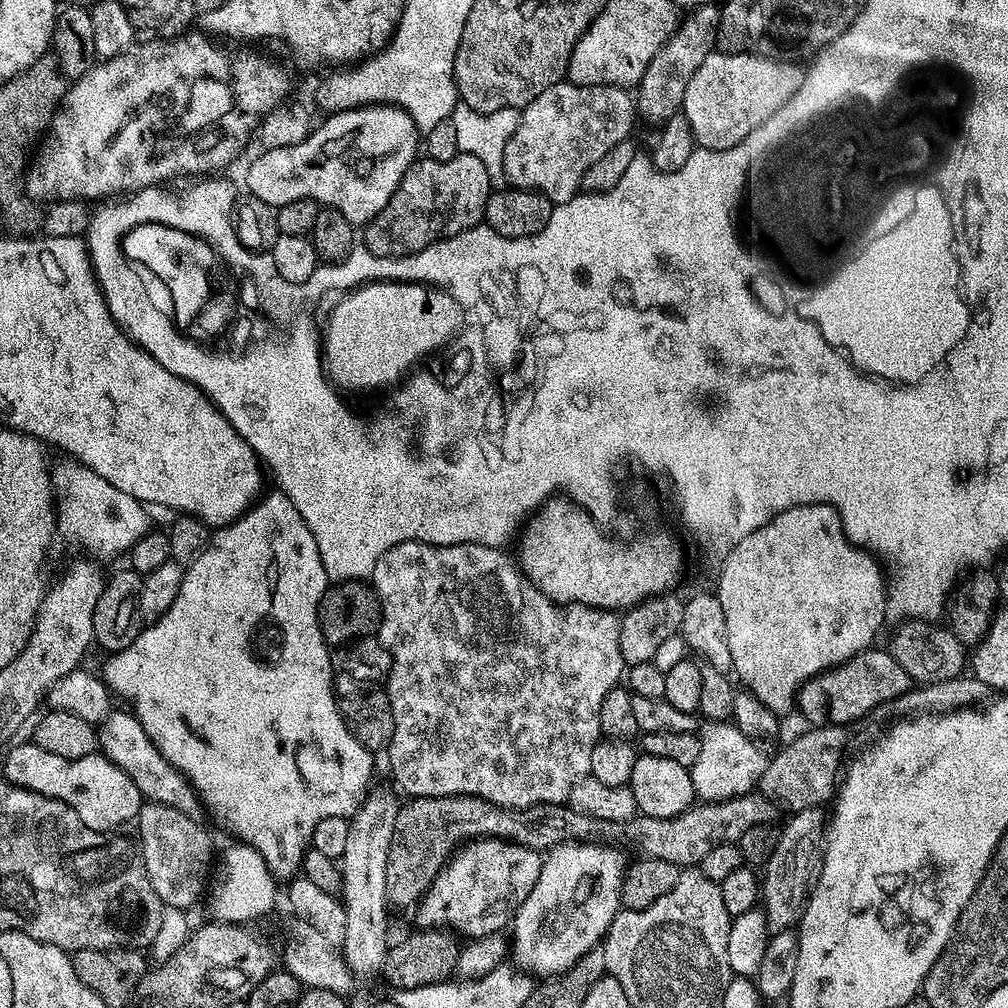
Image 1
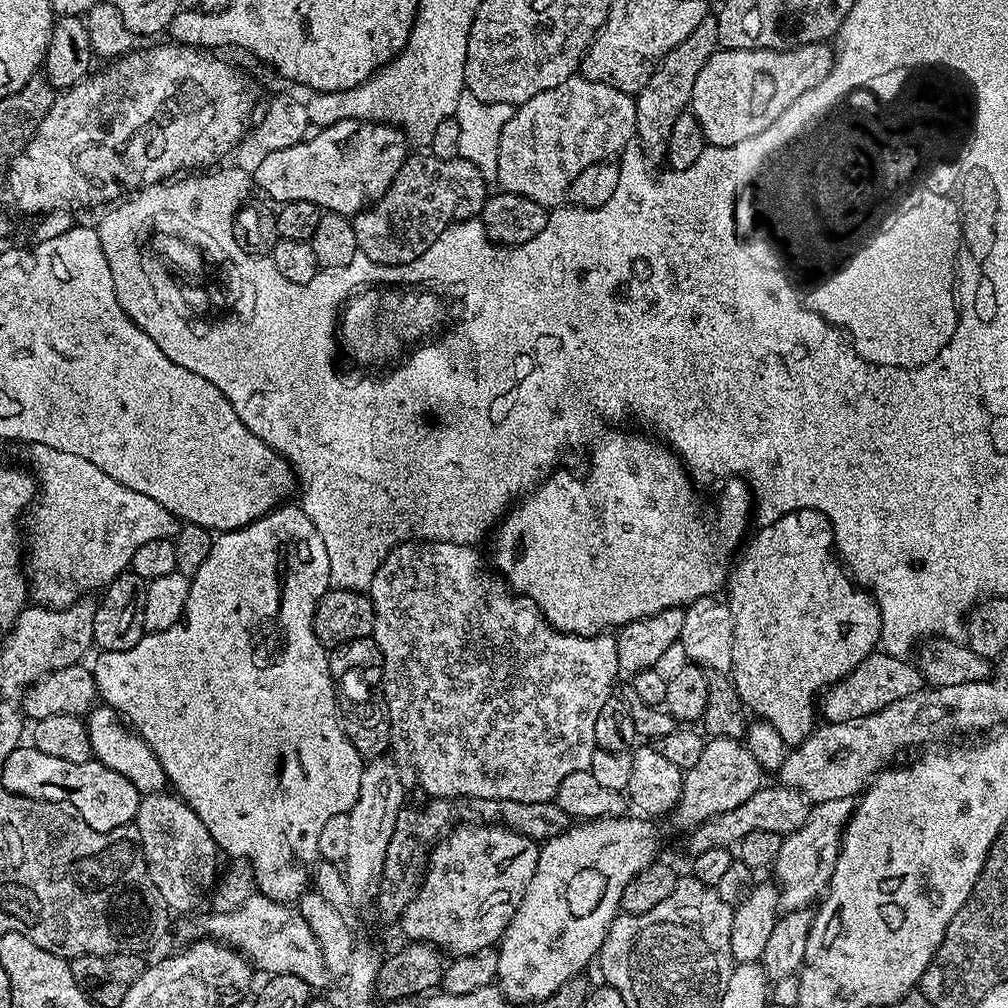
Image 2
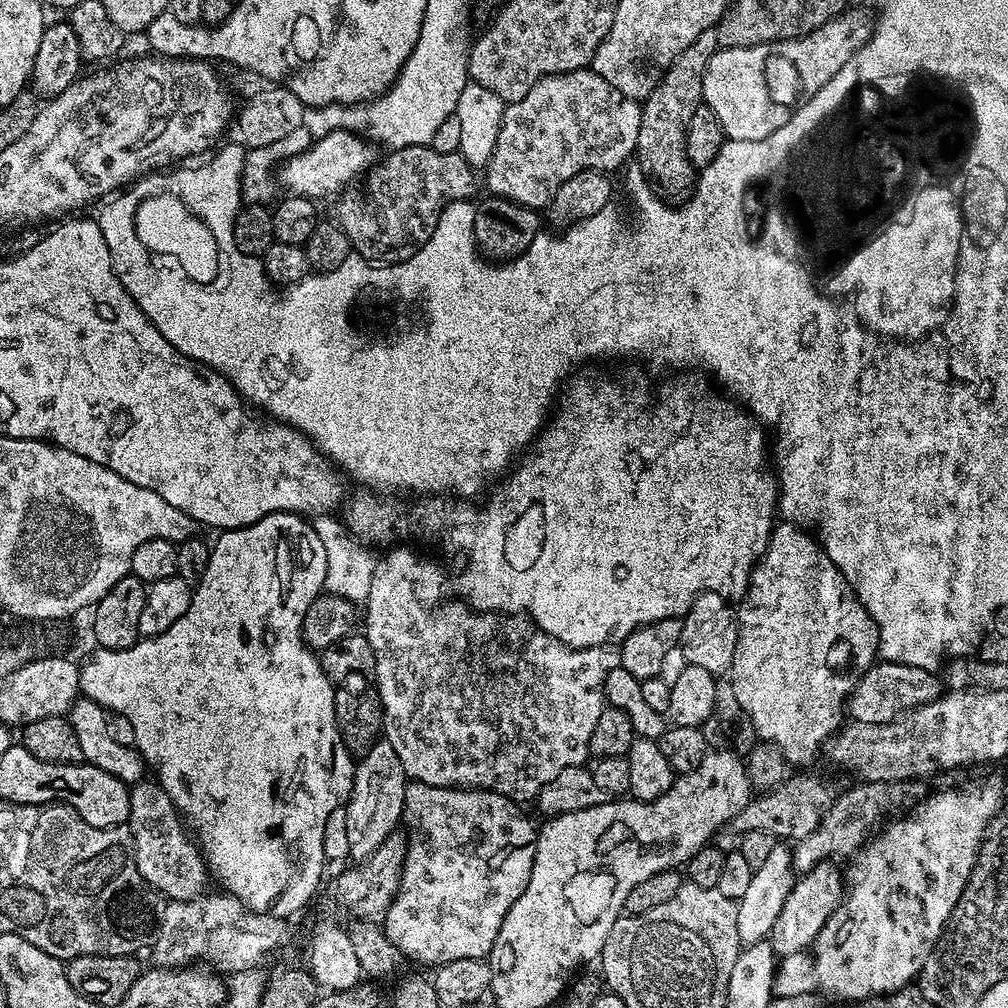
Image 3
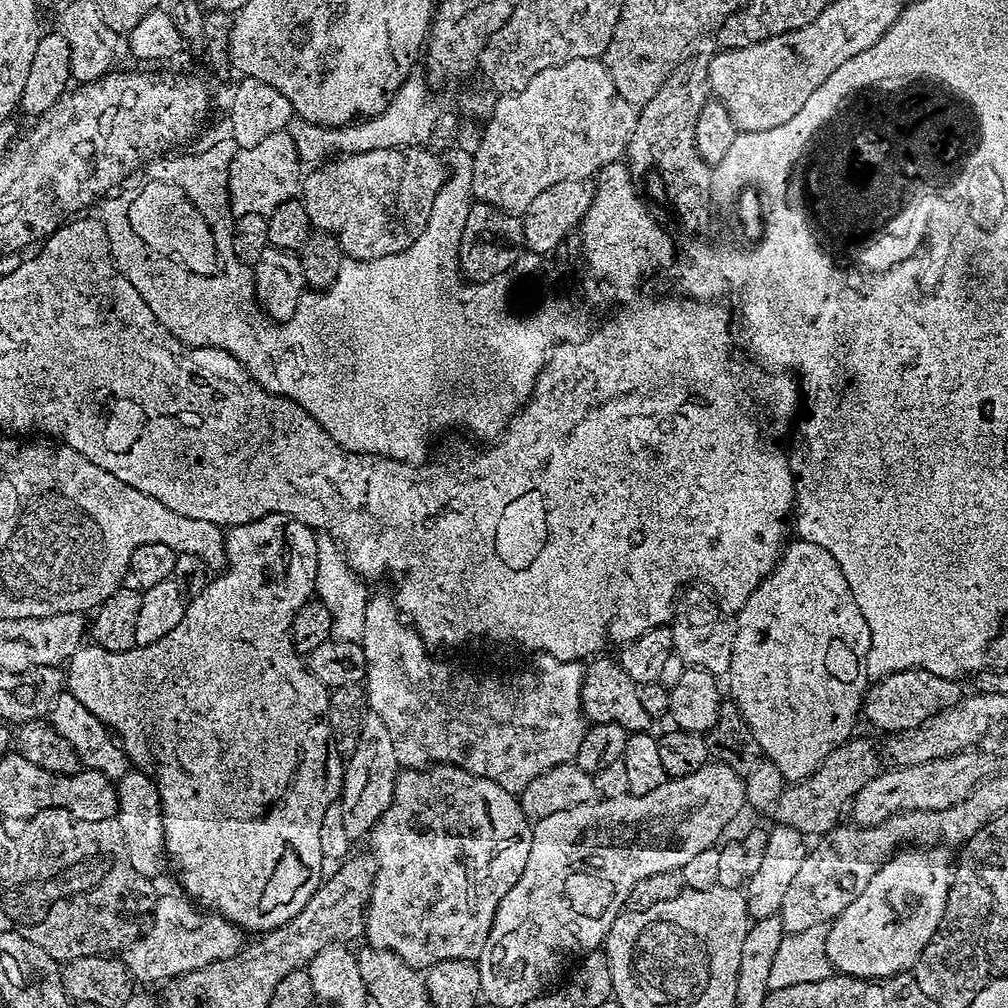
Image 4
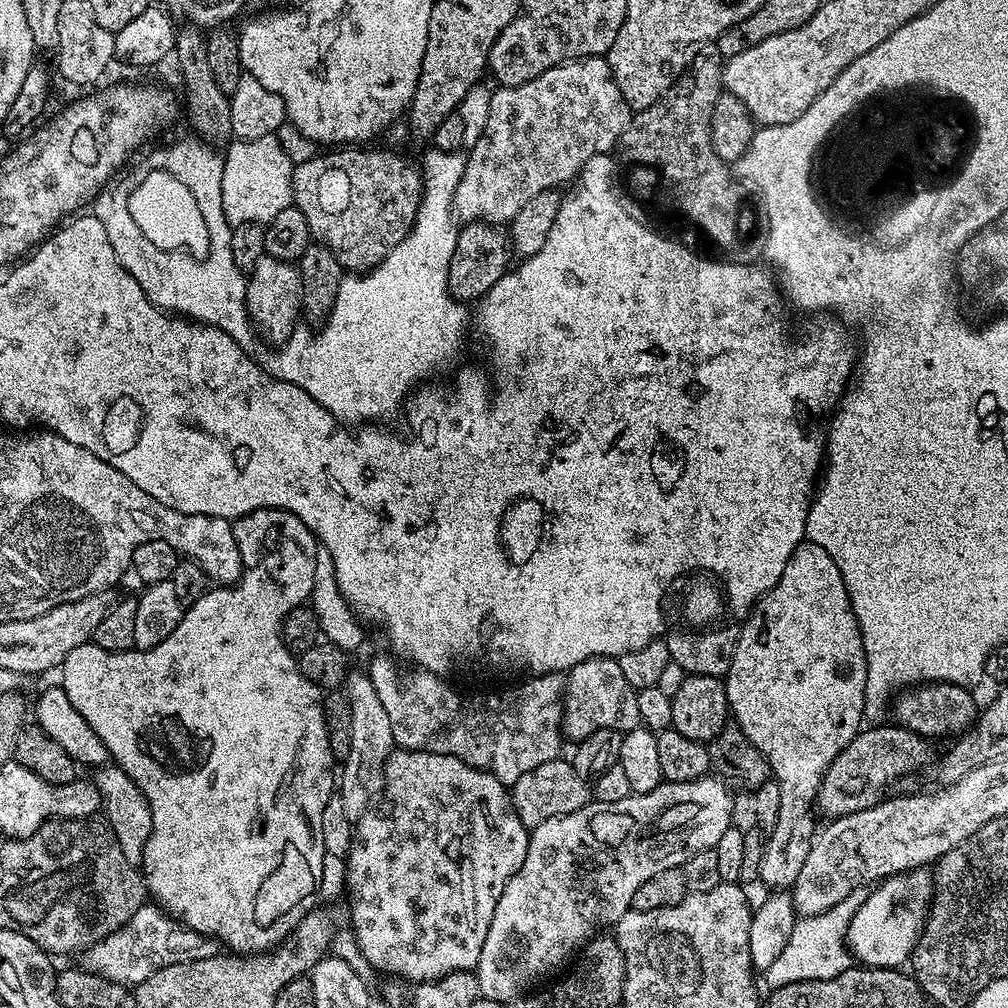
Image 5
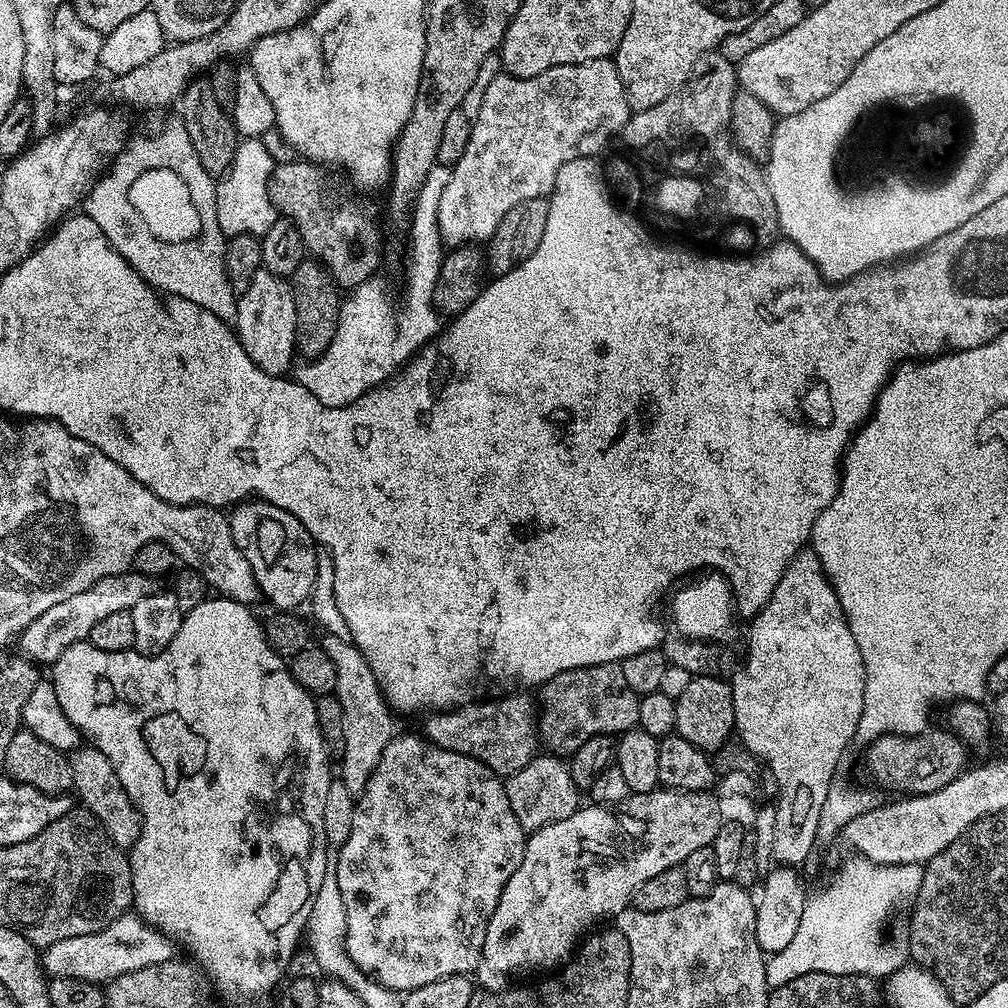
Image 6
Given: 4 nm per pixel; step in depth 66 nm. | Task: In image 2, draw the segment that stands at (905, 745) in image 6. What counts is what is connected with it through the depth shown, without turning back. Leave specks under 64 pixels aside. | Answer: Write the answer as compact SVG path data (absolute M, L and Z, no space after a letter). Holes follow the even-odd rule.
M773 783L773 788L762 786L757 792L749 792L735 806L734 810L726 810L722 814L712 816L687 833L689 853L693 857L715 848L731 849L739 845L740 839L754 830L770 830L781 838L789 832L798 830L802 822L806 822L810 811L810 801L798 790L785 788L783 784Z

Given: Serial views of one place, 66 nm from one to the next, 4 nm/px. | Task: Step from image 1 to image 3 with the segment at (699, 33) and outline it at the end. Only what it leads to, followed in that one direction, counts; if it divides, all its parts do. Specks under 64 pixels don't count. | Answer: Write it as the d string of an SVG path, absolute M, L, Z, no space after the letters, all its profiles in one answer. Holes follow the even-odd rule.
M708 28L702 34L698 34L698 38L694 38L694 42L690 42L690 46L686 46L686 50L682 50L682 54L678 54L676 61L665 70L658 86L654 86L654 90L642 102L640 109L638 142L635 150L638 167L643 170L645 176L655 181L657 185L660 183L672 196L683 197L694 180L694 169L688 161L688 155L684 153L686 134L690 118L696 116L696 109L701 107L704 99L702 78L704 67L708 65L708 57L713 56L718 50L715 38L715 28Z

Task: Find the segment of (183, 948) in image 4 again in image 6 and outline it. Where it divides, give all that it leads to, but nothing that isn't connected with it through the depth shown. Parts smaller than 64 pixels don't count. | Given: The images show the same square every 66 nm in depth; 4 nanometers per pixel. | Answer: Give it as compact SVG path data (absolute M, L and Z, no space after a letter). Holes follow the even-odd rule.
M135 911L123 912L110 926L98 930L94 934L82 934L78 938L62 938L62 942L54 942L49 948L43 949L42 963L49 977L65 976L66 978L82 978L82 982L94 982L104 986L109 982L122 978L122 974L130 974L134 970L146 970L146 966L158 966L158 962L173 959L173 937L159 932L152 924L147 924Z

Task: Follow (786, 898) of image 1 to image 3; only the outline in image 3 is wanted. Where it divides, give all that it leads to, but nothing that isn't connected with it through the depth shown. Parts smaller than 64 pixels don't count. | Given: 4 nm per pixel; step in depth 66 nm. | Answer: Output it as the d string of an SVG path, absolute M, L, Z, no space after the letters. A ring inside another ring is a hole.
M856 782L853 785L853 788L846 789L841 796L839 793L833 799L832 805L828 807L827 814L822 818L818 830L814 830L814 834L795 841L792 848L792 866L797 873L803 874L814 870L814 866L828 862L831 856L844 856L847 852L855 853L865 843L873 829L885 819L884 812L890 811L892 803L896 800L891 784Z

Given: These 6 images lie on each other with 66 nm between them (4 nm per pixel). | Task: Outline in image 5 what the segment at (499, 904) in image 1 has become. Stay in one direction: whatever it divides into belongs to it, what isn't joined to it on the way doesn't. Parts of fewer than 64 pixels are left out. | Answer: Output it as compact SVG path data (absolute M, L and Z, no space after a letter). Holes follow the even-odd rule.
M405 748L393 750L386 758L384 790L366 815L355 821L352 845L346 857L346 896L352 899L352 932L356 935L356 944L360 947L365 962L373 964L380 972L389 972L389 977L399 978L404 982L437 980L439 976L451 972L473 971L482 954L482 942L486 942L486 934L494 918L494 906L498 906L498 898L502 898L506 882L510 882L510 878L520 869L526 858L529 835L530 829L522 822L522 818L518 818L514 810L511 791L505 784L498 782L498 778L450 754L434 754Z

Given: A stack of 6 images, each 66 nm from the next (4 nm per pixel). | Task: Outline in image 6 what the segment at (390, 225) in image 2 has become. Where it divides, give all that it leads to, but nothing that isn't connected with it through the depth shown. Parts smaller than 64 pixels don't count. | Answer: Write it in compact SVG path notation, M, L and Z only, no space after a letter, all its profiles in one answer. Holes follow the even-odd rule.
M288 158L284 163L275 165L269 178L269 198L277 213L283 219L292 220L298 226L298 234L302 234L305 253L311 259L320 261L328 275L336 281L341 289L351 290L359 284L373 279L380 268L380 259L384 256L384 236L380 233L380 224L376 216L364 204L355 204L344 196L339 196L334 189L328 188L328 180L324 177L325 169L303 158Z

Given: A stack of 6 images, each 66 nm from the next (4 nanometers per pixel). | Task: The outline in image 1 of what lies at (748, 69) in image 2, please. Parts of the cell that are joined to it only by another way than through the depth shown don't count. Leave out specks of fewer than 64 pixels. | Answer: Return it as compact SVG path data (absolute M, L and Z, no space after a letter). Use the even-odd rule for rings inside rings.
M711 52L706 62L702 62L698 70L694 70L694 78L690 78L690 86L686 86L684 95L682 114L690 124L697 145L715 152L738 146L738 142L742 142L742 138L746 138L750 130L762 126L762 122L766 122L766 118L770 118L770 114L774 114L778 106L785 104L794 90L798 90L798 86L804 81L804 72L800 67L799 63L783 58L755 56L749 52Z

